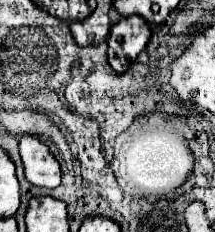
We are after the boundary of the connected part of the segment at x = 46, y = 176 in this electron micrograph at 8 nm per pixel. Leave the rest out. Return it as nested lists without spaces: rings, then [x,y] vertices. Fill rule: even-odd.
[[[22,137],[20,155],[22,155],[26,179],[32,185],[46,189],[56,189],[60,185],[60,165],[40,139]]]

